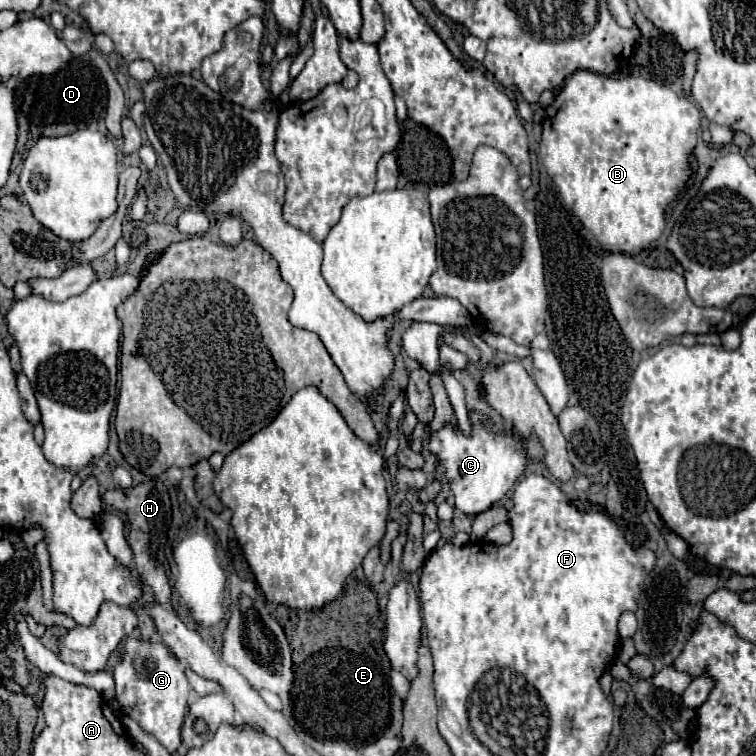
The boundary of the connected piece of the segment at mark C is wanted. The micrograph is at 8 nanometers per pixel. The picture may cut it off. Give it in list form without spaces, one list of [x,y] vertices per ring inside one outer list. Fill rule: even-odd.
[[[472,413],[472,437],[464,437],[460,431],[454,431],[450,425],[444,429],[430,433],[428,449],[438,455],[442,467],[446,469],[446,479],[456,497],[456,509],[466,515],[480,515],[488,511],[496,501],[500,501],[510,487],[514,487],[516,479],[524,475],[526,459],[542,459],[542,445],[534,437],[522,439],[512,435],[492,433],[480,425],[482,415]]]

